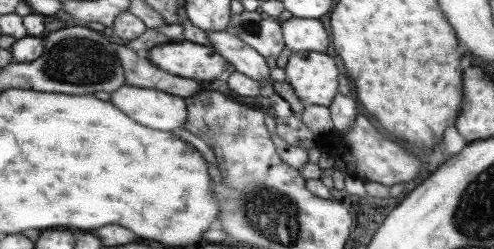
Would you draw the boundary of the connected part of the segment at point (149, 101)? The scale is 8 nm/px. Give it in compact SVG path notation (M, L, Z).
M124 85L111 94L111 101L118 103L118 107L128 115L138 119L138 123L158 131L181 132L189 117L185 98L168 95L164 91Z

